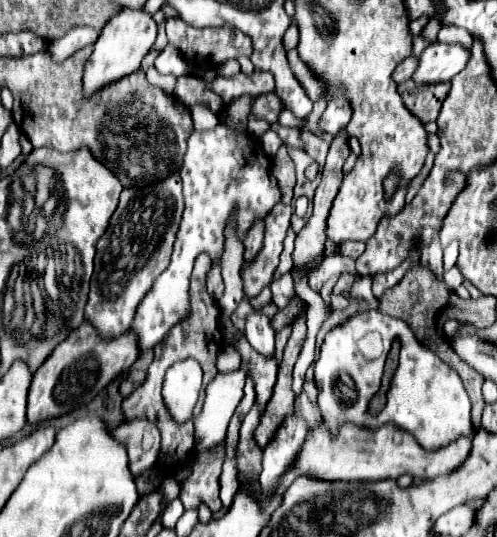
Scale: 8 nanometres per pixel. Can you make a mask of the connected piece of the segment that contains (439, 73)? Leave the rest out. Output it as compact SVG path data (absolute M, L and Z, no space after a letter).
M434 42L426 46L418 58L420 62L412 80L426 86L428 82L450 82L466 66L470 52L458 44Z

